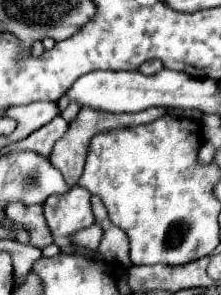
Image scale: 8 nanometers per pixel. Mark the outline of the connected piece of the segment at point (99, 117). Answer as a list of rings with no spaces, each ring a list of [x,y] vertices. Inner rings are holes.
[[[81,108],[77,118],[69,124],[67,132],[63,134],[63,138],[59,138],[51,150],[49,162],[61,170],[65,182],[69,182],[69,186],[77,184],[77,180],[83,174],[83,166],[85,166],[85,158],[87,158],[87,148],[89,142],[95,134],[99,132],[109,132],[109,130],[117,130],[117,128],[133,128],[137,124],[149,124],[153,120],[157,120],[159,116],[163,116],[165,110],[163,108],[149,108],[145,112],[137,112],[137,114],[109,114],[109,112],[99,112],[99,110],[91,110],[91,108]]]

